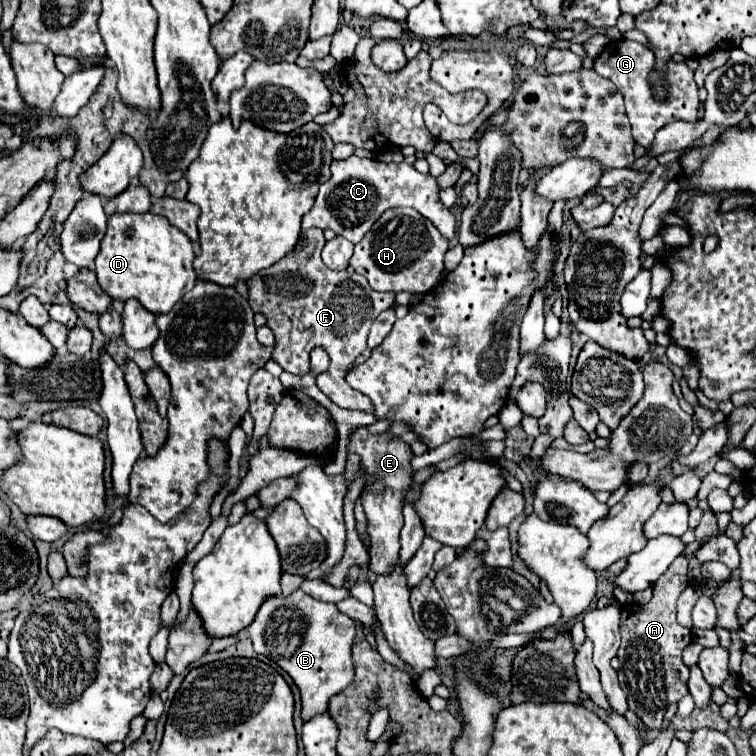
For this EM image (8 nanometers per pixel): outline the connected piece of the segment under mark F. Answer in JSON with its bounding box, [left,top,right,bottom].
[249,228,395,412]

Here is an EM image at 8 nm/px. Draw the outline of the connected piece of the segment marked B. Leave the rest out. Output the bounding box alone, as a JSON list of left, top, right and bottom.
[247,588,357,720]

